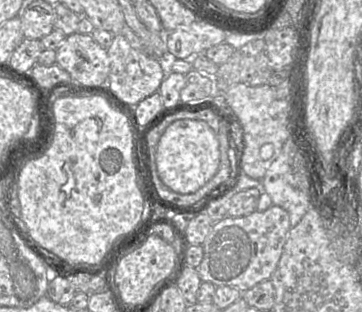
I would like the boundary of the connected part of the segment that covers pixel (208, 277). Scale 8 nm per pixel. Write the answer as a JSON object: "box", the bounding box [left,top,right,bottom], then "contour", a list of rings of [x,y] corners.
{"box":[197,205,290,292],"contour":[[[276,205],[242,217],[225,217],[213,225],[201,244],[204,254],[197,267],[201,281],[216,286],[234,286],[245,292],[257,283],[269,280],[277,267],[290,228],[288,212]]]}

